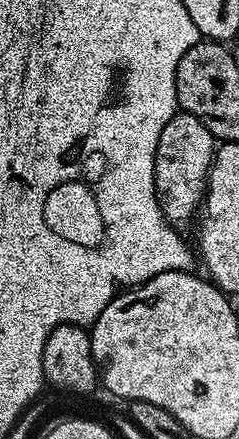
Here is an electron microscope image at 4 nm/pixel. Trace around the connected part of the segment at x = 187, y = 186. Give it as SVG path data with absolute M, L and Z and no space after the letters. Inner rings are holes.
M179 110L170 119L168 126L164 126L164 131L160 134L160 142L156 146L154 173L156 174L156 198L160 202L160 210L166 215L169 223L181 226L185 220L195 219L196 213L202 206L202 197L206 195L206 179L210 177L215 151L216 141L208 126L204 126L204 122L200 122L200 118L192 114Z

